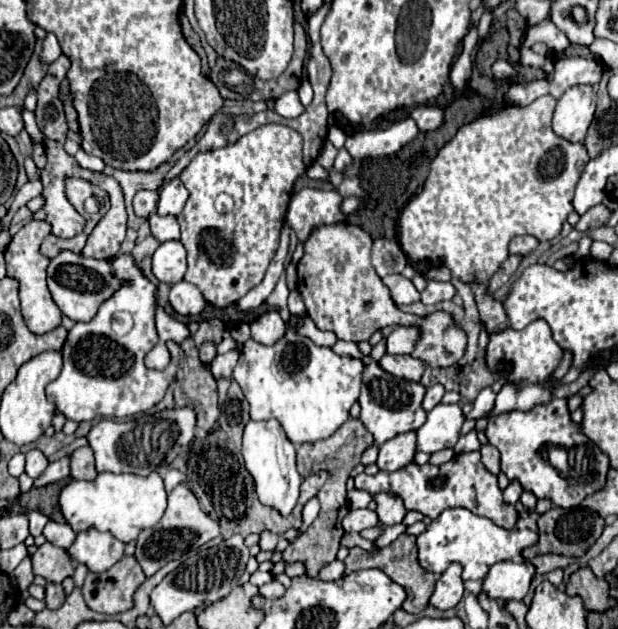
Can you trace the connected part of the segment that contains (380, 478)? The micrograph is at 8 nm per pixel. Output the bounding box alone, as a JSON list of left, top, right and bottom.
[355,452,519,528]

